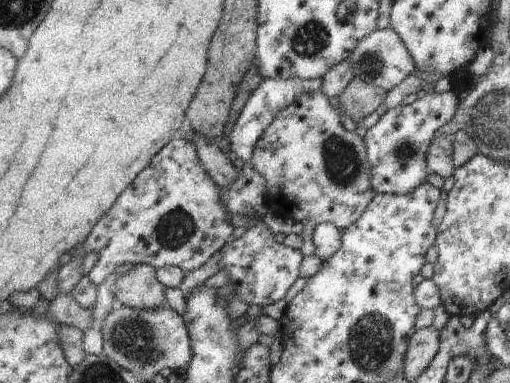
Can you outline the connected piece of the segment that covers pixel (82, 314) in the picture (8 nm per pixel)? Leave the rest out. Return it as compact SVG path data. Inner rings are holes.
M59 295L51 309L46 313L46 319L52 320L59 325L74 326L81 332L85 332L88 328L92 327L92 309L80 307L78 302L72 295Z

